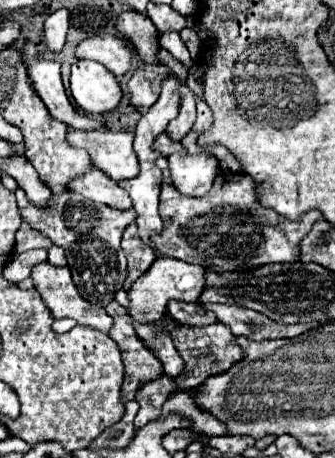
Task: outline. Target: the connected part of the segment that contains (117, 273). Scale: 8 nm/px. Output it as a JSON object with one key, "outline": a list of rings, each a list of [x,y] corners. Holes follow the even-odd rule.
{"outline":[[[18,187],[16,189],[18,209],[24,221],[28,221],[32,227],[44,227],[44,231],[50,231],[50,239],[66,239],[66,259],[68,267],[74,277],[74,285],[78,293],[88,303],[100,303],[106,305],[114,299],[114,293],[122,289],[126,279],[126,257],[120,247],[122,233],[128,223],[136,219],[136,211],[118,211],[112,207],[106,207],[104,203],[94,203],[78,193],[62,193],[52,195],[48,205],[54,205],[52,209],[36,209],[36,217],[32,217],[34,203],[26,197],[26,193]],[[60,205],[60,207],[58,207]],[[42,213],[46,217],[42,217]]]}

